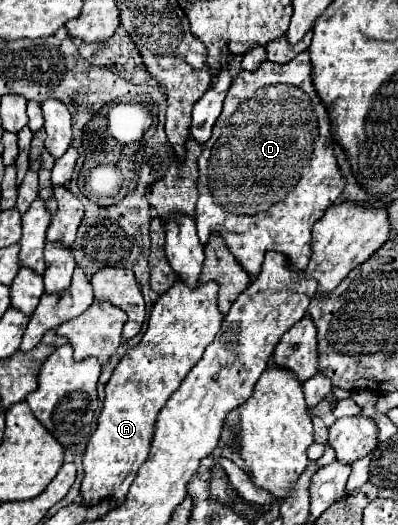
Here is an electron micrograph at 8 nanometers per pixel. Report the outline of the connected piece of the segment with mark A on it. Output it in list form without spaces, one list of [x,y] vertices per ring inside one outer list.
[[[177,280],[155,302],[141,342],[131,348],[113,370],[113,376],[105,386],[105,402],[97,430],[83,456],[85,478],[81,482],[81,498],[85,506],[95,506],[103,500],[111,500],[113,506],[119,506],[127,496],[139,466],[149,456],[155,416],[221,328],[223,316],[217,308],[217,292],[219,286],[215,282],[199,284],[191,290]]]

